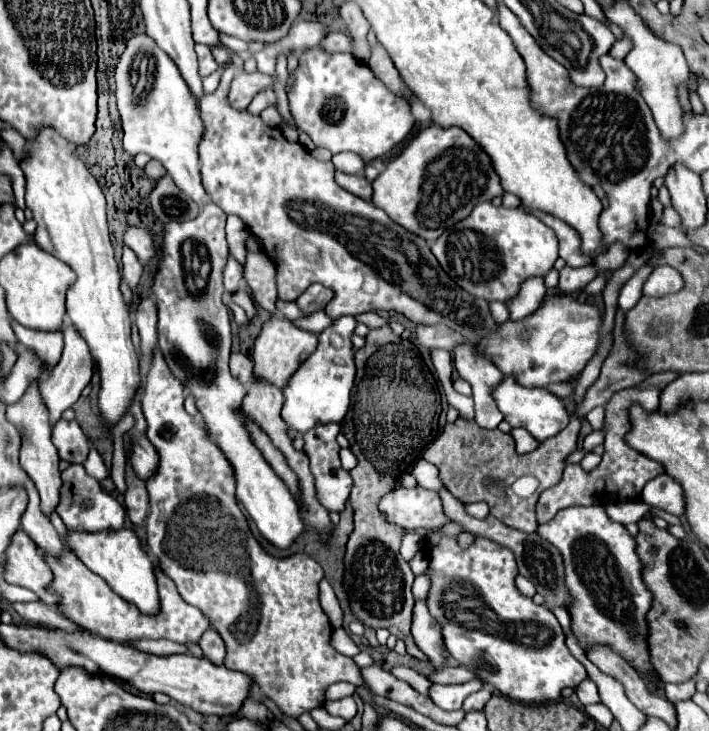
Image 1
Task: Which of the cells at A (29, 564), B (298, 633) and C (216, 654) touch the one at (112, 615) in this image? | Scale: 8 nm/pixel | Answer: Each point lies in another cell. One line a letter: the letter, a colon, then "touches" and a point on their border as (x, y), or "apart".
A: touches (51, 582)
B: touches (182, 597)
C: touches (202, 634)

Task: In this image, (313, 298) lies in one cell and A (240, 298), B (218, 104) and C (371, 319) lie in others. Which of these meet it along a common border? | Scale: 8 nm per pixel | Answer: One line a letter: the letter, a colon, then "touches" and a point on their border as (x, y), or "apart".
A: apart
B: touches (324, 286)
C: apart

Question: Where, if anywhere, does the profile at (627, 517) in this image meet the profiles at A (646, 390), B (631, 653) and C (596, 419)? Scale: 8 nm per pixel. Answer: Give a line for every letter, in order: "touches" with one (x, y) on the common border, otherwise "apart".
A: touches (621, 501)
B: touches (611, 518)
C: apart

